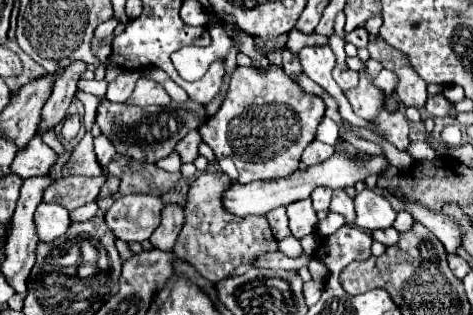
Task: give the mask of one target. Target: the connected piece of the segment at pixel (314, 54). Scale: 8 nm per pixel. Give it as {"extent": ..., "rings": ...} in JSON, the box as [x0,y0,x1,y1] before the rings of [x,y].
{"extent":[299,46,377,130],"rings":[[[305,46],[299,52],[299,60],[303,66],[303,72],[315,80],[321,88],[325,88],[325,92],[336,100],[339,105],[339,112],[342,118],[354,126],[367,128],[369,130],[377,130],[377,124],[369,122],[363,118],[358,118],[353,112],[352,106],[343,94],[343,90],[339,88],[335,80],[333,80],[333,68],[335,68],[335,54],[329,46]]]}

